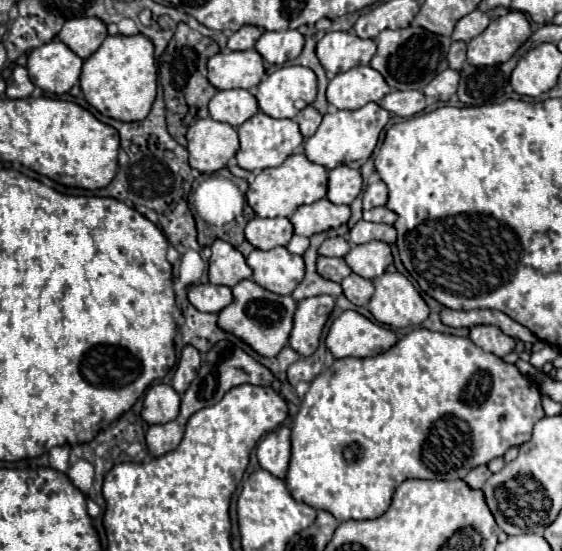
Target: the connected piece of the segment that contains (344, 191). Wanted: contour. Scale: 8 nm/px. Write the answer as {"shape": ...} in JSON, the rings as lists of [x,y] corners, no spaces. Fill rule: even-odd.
{"shape":[[[349,166],[329,170],[329,192],[327,198],[333,204],[351,204],[361,192],[361,174]]]}

